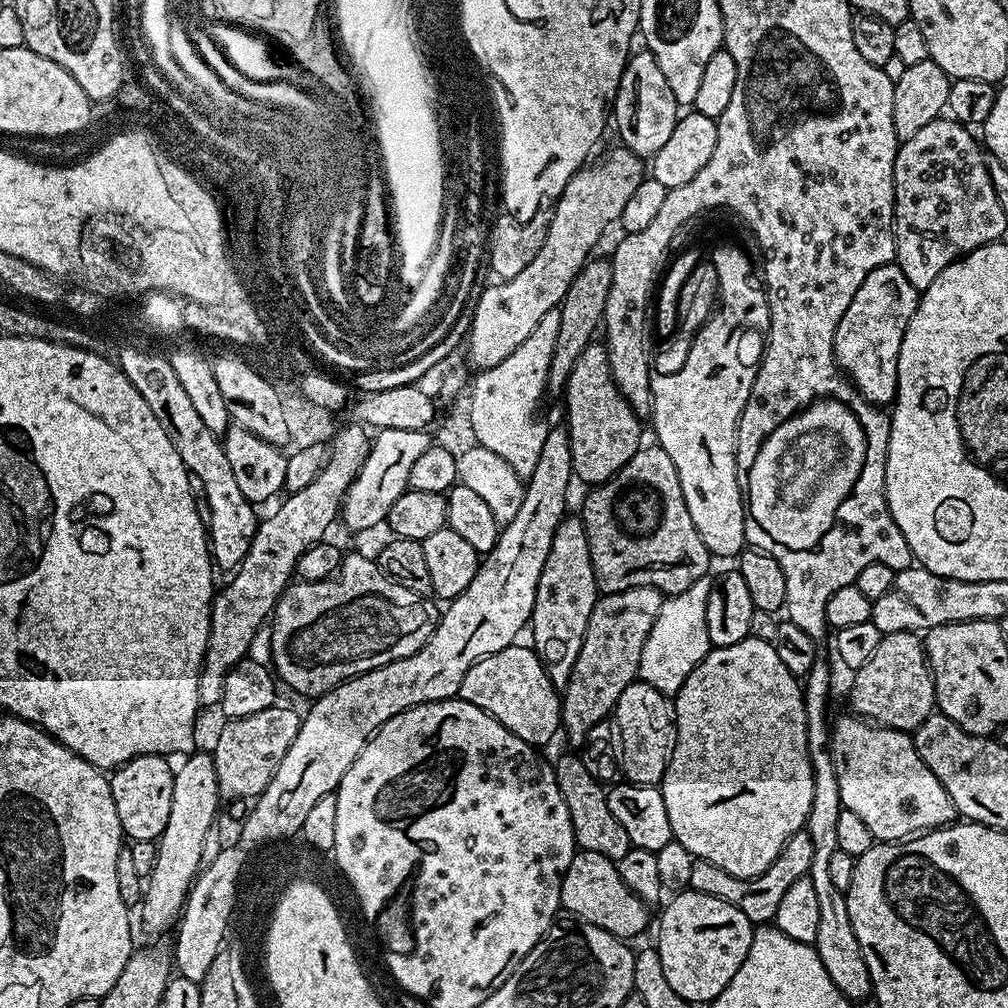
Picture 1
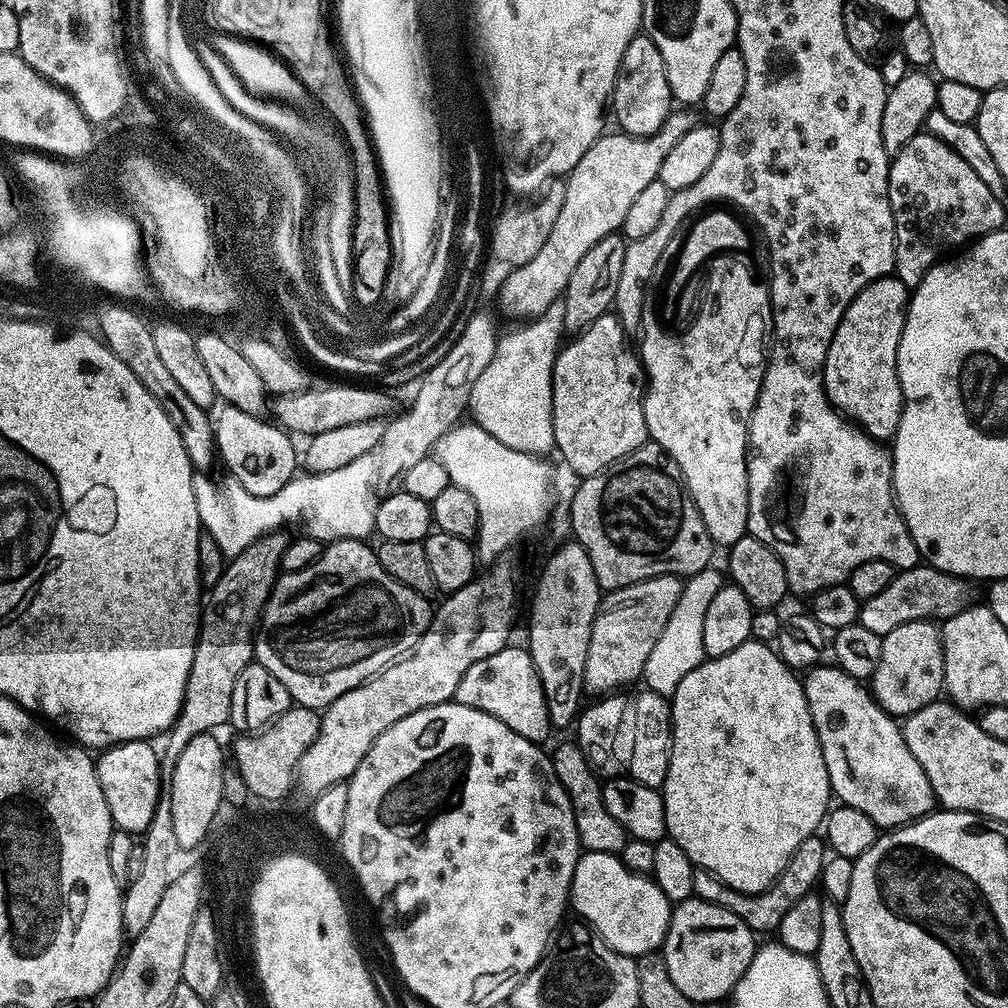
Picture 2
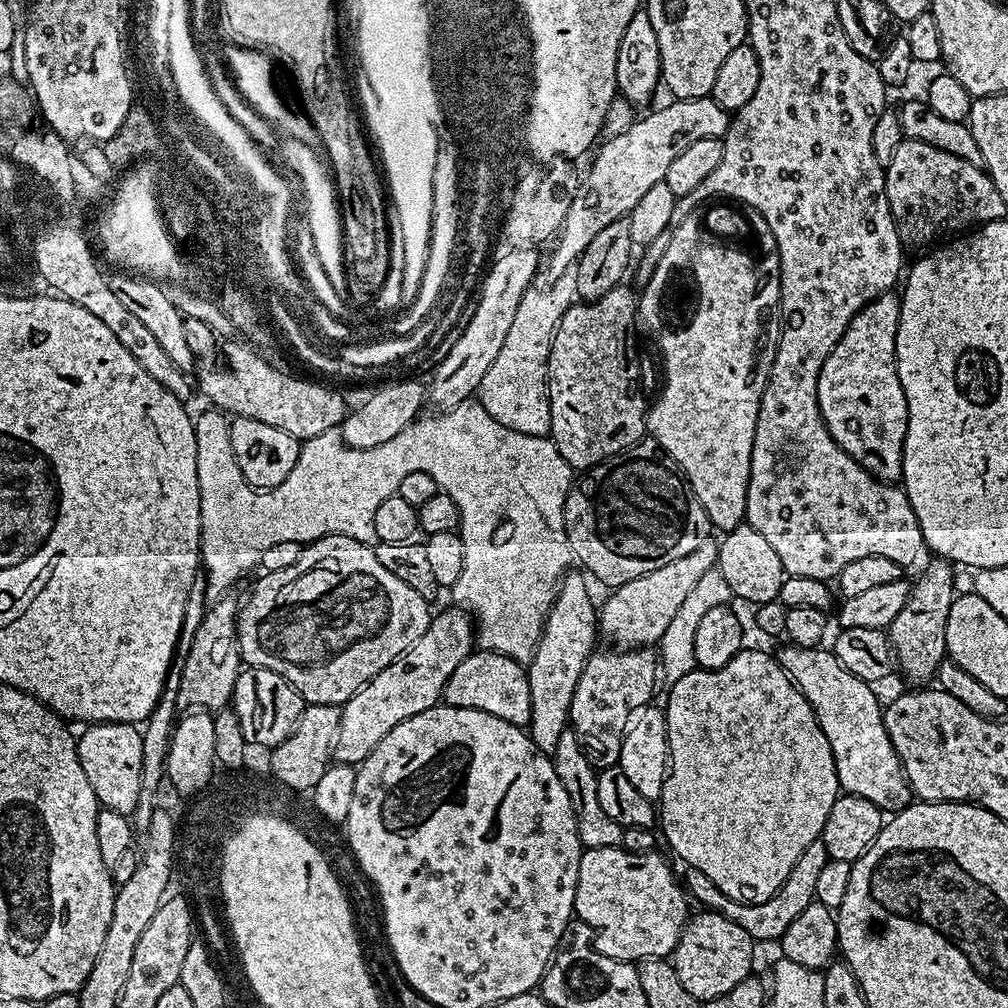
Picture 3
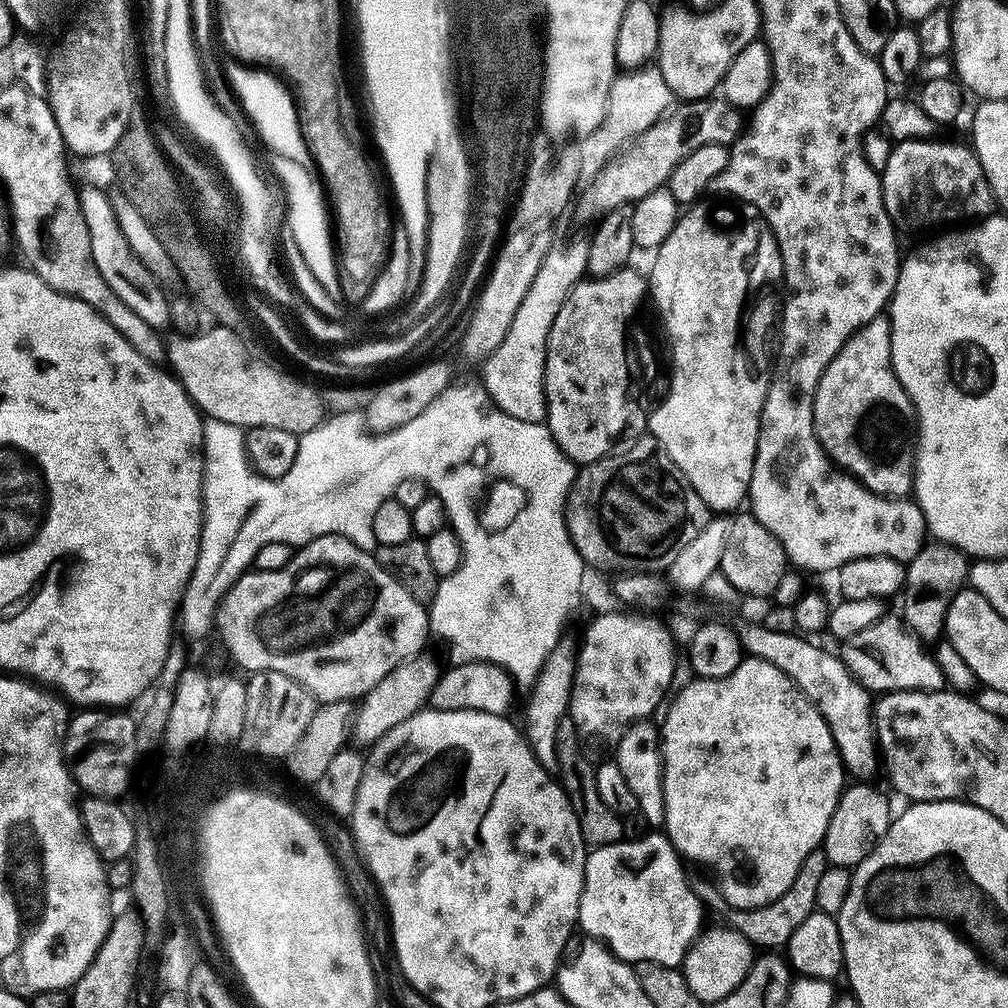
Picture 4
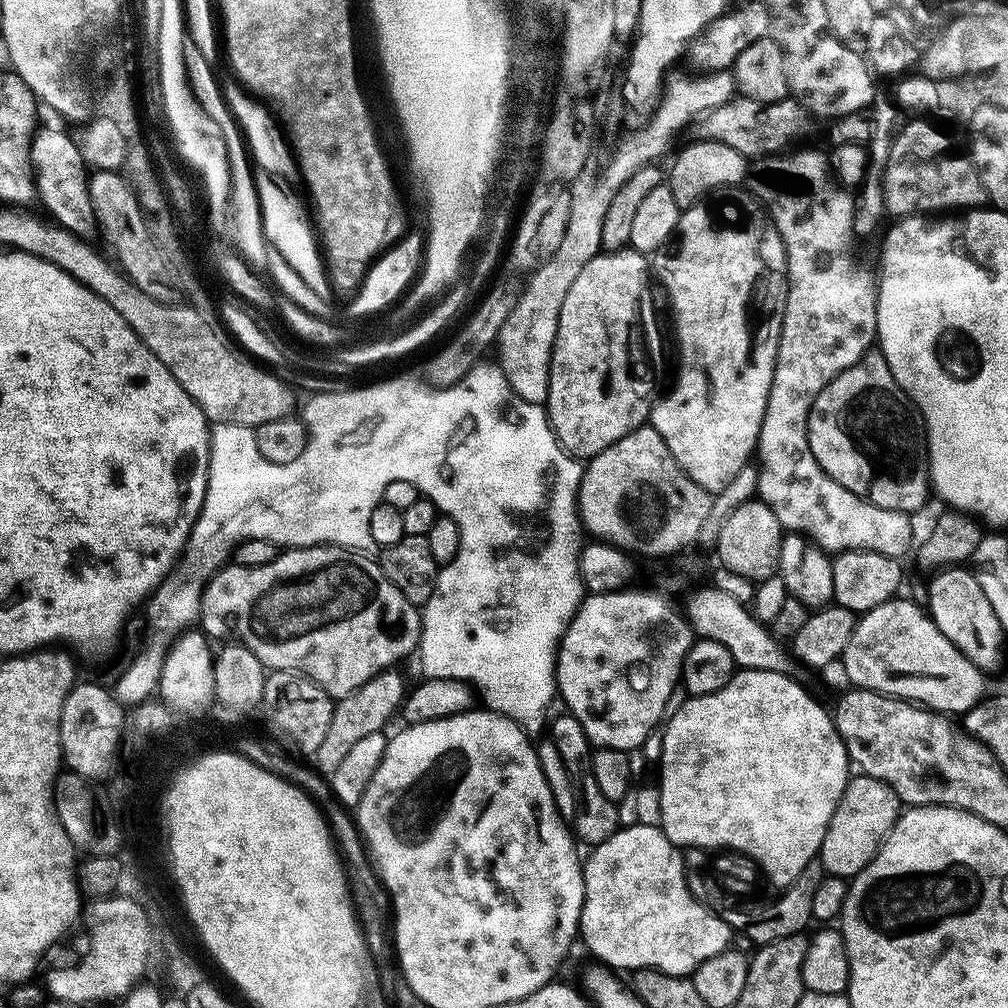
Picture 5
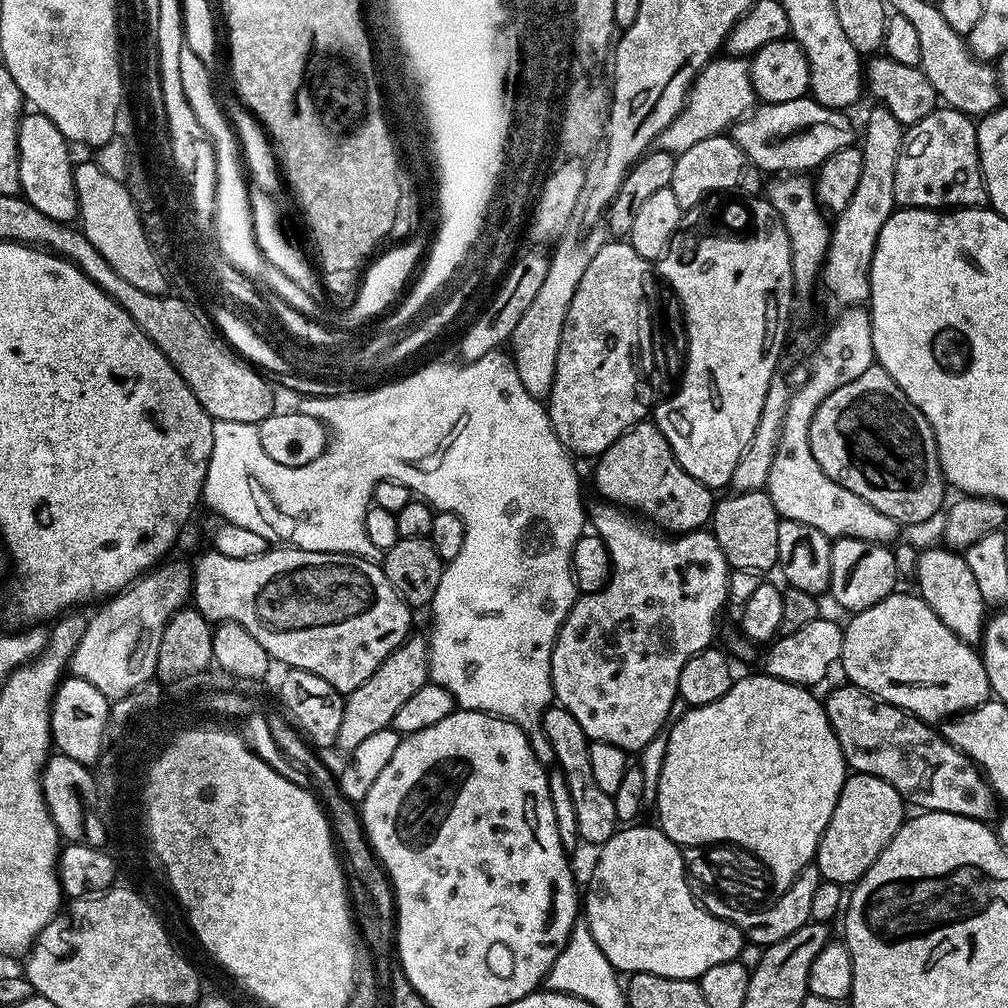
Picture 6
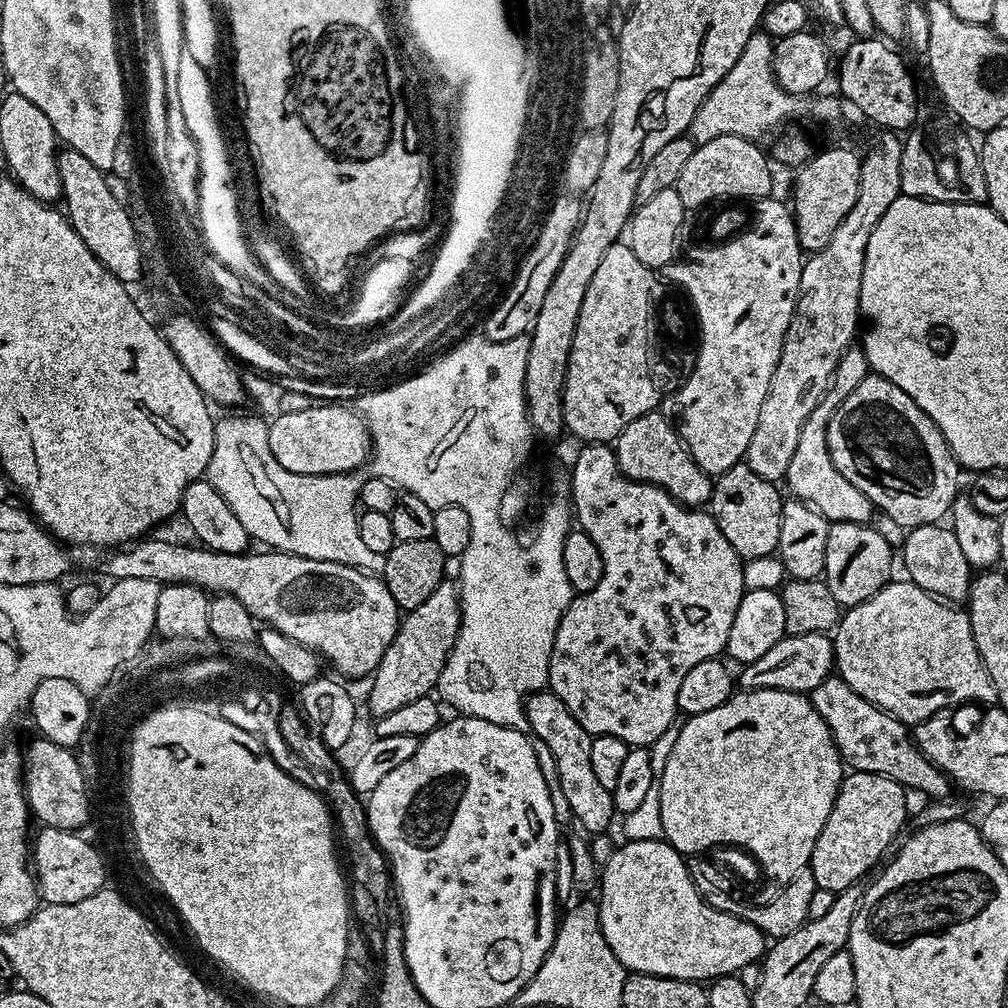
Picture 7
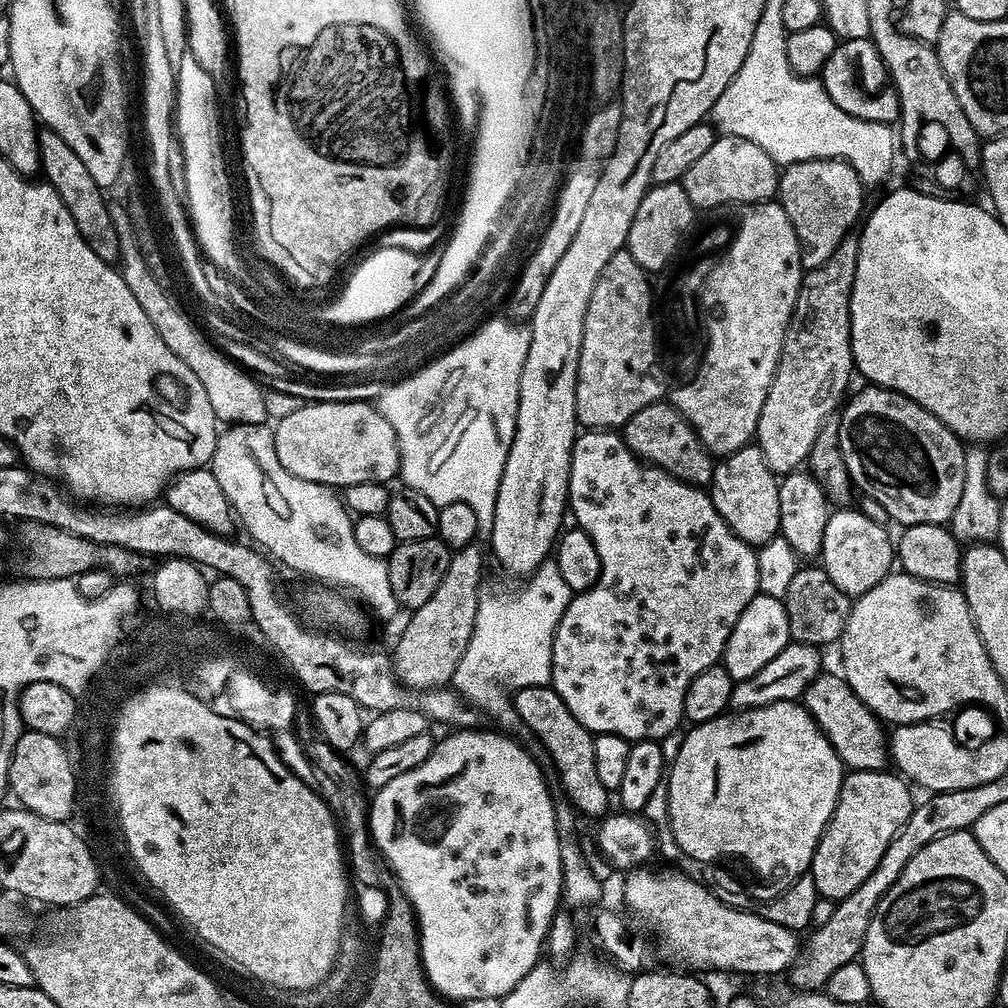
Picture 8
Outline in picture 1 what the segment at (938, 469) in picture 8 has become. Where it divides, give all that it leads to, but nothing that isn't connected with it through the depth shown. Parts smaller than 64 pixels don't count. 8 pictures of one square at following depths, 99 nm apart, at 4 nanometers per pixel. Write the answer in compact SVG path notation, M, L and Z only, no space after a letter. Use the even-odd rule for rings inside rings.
M895 262L883 264L870 270L870 274L866 274L866 282L862 282L862 286L858 286L858 294L854 294L854 302L850 302L850 306L846 306L846 310L838 322L838 330L834 330L833 354L836 356L839 370L851 381L862 398L871 404L888 406L895 401L898 386L896 359L900 353L904 331L916 309L917 299L918 289L910 286L906 274L902 274L898 265Z

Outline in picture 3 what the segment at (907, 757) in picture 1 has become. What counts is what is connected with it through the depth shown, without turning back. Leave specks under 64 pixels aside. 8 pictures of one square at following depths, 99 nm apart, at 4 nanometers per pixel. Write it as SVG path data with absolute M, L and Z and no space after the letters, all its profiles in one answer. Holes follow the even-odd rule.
M789 643L787 647L778 652L780 665L784 667L784 673L792 679L793 684L799 688L806 702L810 702L818 718L818 726L822 726L822 734L826 734L826 742L830 742L841 789L849 796L874 802L874 806L878 806L885 814L895 814L908 807L913 803L914 793L904 776L904 767L900 764L898 754L886 734L882 700L880 704L875 690L872 689L875 687L869 681L850 674L850 670L846 670L846 666L842 666L842 662L836 657L835 651L828 649L827 652L827 647L799 648L793 643Z

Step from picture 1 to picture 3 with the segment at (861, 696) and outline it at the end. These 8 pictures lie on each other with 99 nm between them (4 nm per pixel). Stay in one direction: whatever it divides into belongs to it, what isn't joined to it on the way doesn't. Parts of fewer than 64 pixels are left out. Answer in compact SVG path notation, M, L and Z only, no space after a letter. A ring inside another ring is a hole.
M936 558L933 561L933 564L917 578L916 584L914 580L908 600L902 606L898 618L894 618L894 622L886 629L888 643L892 645L894 660L898 665L898 672L901 672L912 683L909 684L912 686L927 685L931 681L928 679L939 670L940 663L945 663L948 650L946 646L946 618L950 618L950 606L954 599L954 591L952 592L952 571L954 568L947 560Z

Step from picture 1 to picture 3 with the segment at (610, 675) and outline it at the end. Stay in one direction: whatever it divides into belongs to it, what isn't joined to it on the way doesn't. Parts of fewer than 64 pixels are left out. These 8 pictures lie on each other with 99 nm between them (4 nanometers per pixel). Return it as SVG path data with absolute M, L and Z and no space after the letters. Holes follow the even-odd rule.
M705 542L698 546L686 558L678 558L670 562L670 566L661 566L658 570L650 570L650 574L642 574L611 593L612 596L598 608L598 628L613 640L620 650L629 648L647 648L659 645L662 634L674 618L678 606L686 599L686 594L694 590L702 582L702 578L716 568L717 545Z

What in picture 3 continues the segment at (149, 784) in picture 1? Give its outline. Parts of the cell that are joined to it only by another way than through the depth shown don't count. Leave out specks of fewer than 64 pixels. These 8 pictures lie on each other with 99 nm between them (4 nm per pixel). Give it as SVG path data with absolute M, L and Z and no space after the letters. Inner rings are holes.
M88 724L85 729L84 733L79 733L76 741L76 753L78 754L78 762L82 762L82 771L86 773L86 779L90 782L91 788L94 789L97 802L101 808L109 808L118 814L131 817L135 807L138 806L138 792L141 789L143 731L135 724Z

